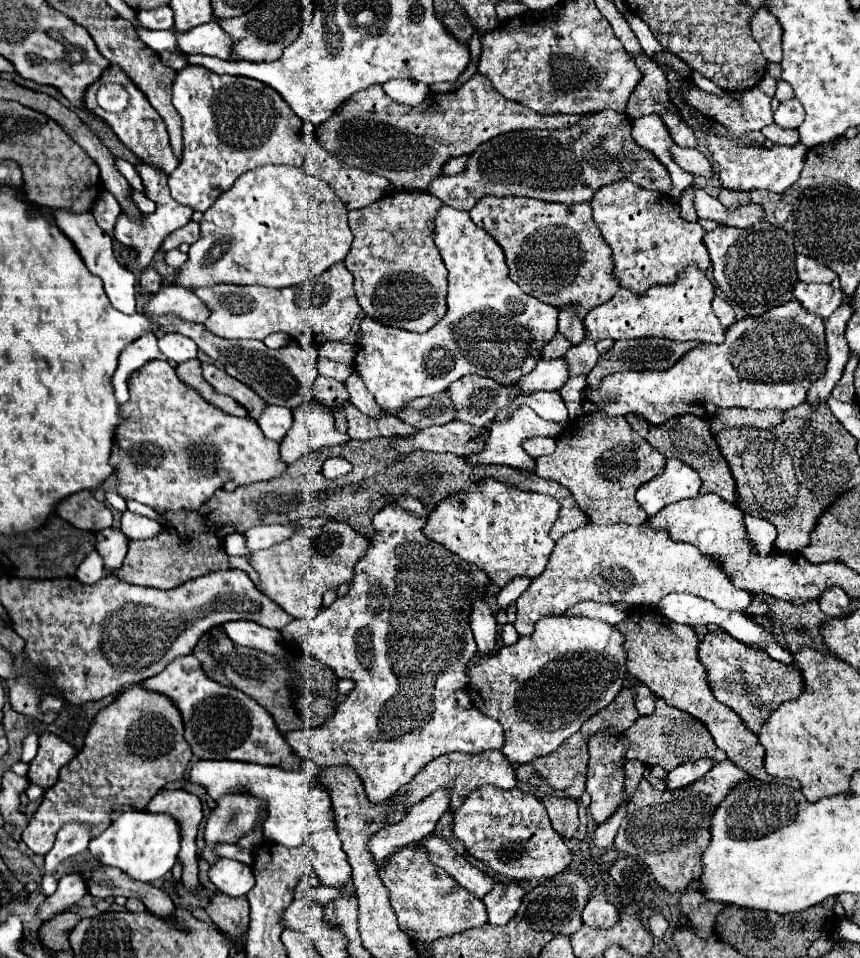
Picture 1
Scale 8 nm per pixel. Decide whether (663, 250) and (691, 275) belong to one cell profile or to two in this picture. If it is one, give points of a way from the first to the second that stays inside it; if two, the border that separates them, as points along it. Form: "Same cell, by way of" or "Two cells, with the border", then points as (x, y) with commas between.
Two cells, with the border (647, 289), (653, 285), (674, 283), (677, 280), (678, 274), (687, 265), (690, 265), (690, 262), (697, 262), (705, 272)

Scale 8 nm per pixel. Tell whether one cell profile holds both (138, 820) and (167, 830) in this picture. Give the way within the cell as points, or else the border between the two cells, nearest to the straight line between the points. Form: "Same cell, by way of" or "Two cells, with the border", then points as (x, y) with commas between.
Same cell, by way of (152, 826)

